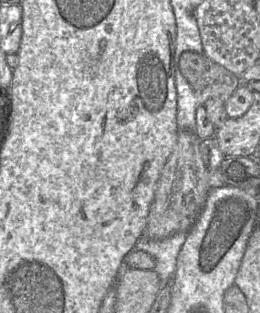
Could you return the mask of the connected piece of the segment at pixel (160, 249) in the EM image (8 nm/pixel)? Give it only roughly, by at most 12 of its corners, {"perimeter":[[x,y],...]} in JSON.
{"perimeter":[[188,232],[159,241],[142,236],[133,250],[153,257],[161,288],[174,276]]}

